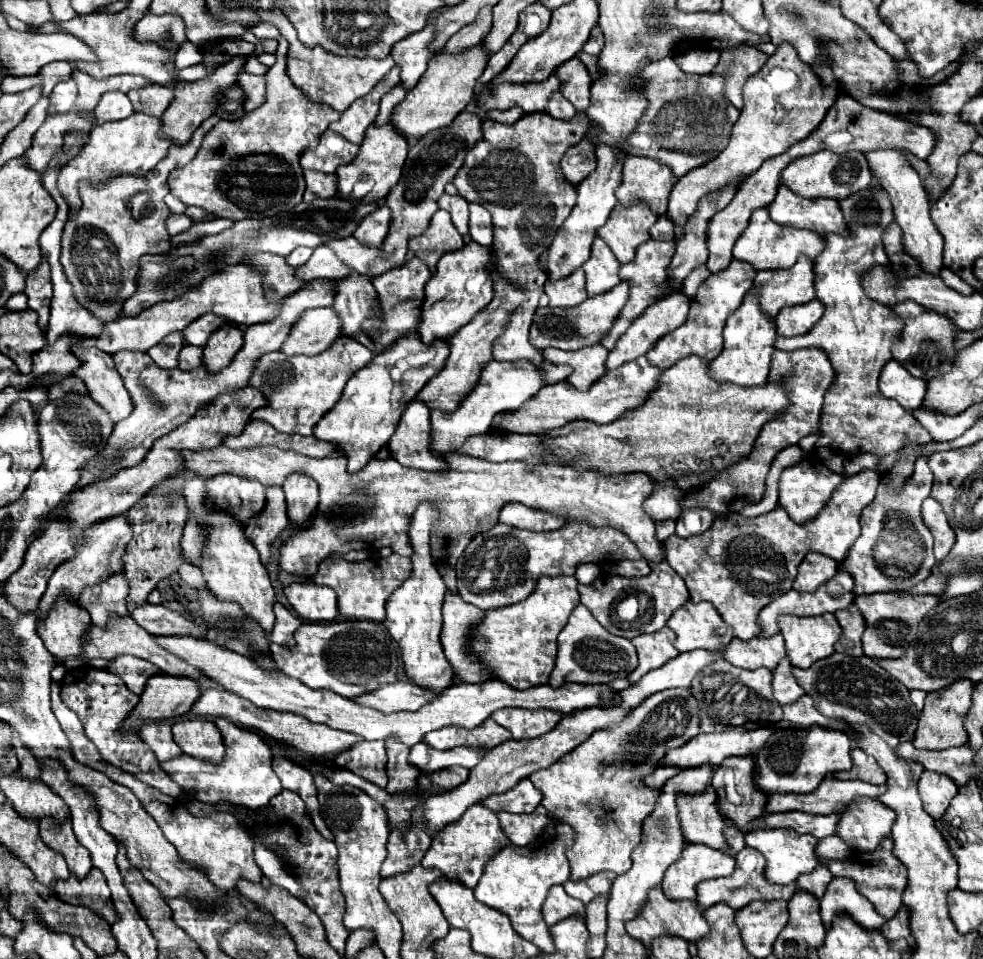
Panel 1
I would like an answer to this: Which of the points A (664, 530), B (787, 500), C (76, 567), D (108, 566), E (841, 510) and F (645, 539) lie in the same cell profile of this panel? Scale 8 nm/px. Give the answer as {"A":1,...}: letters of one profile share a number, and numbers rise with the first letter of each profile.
{"A":1,"B":2,"C":3,"D":3,"E":4,"F":5}

